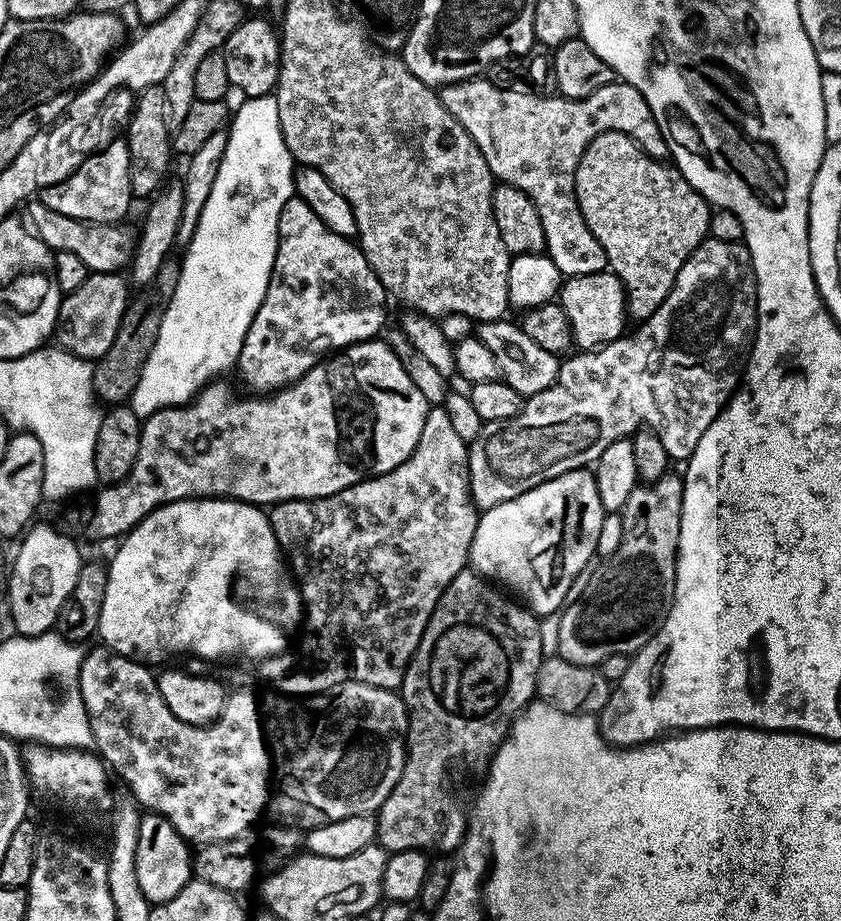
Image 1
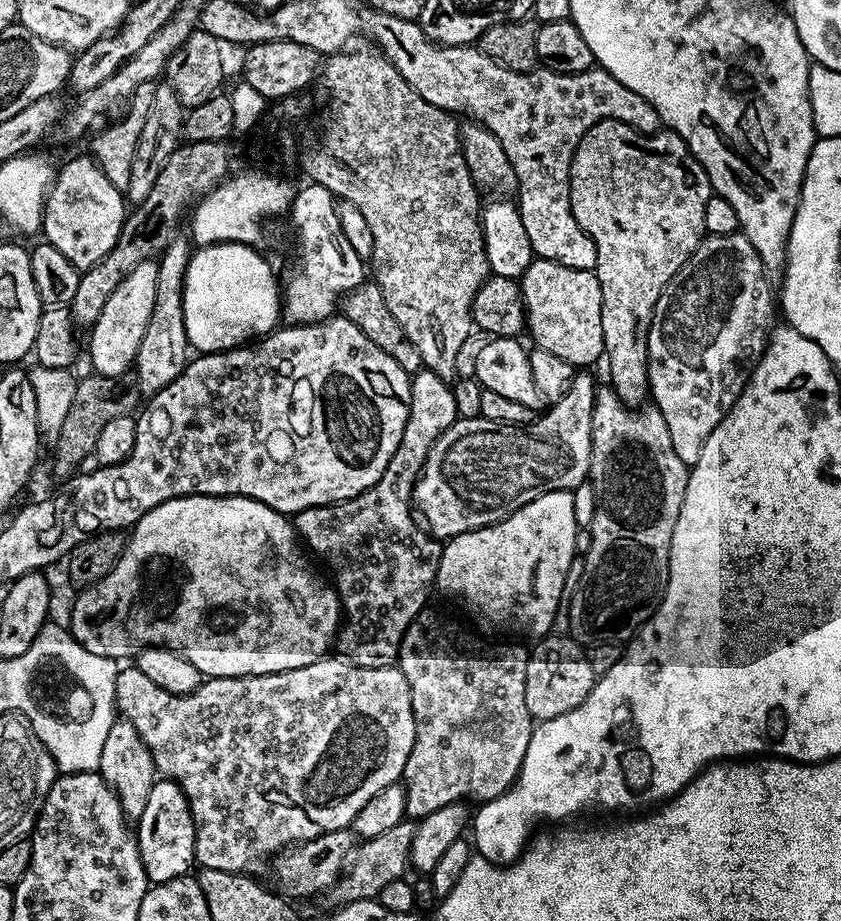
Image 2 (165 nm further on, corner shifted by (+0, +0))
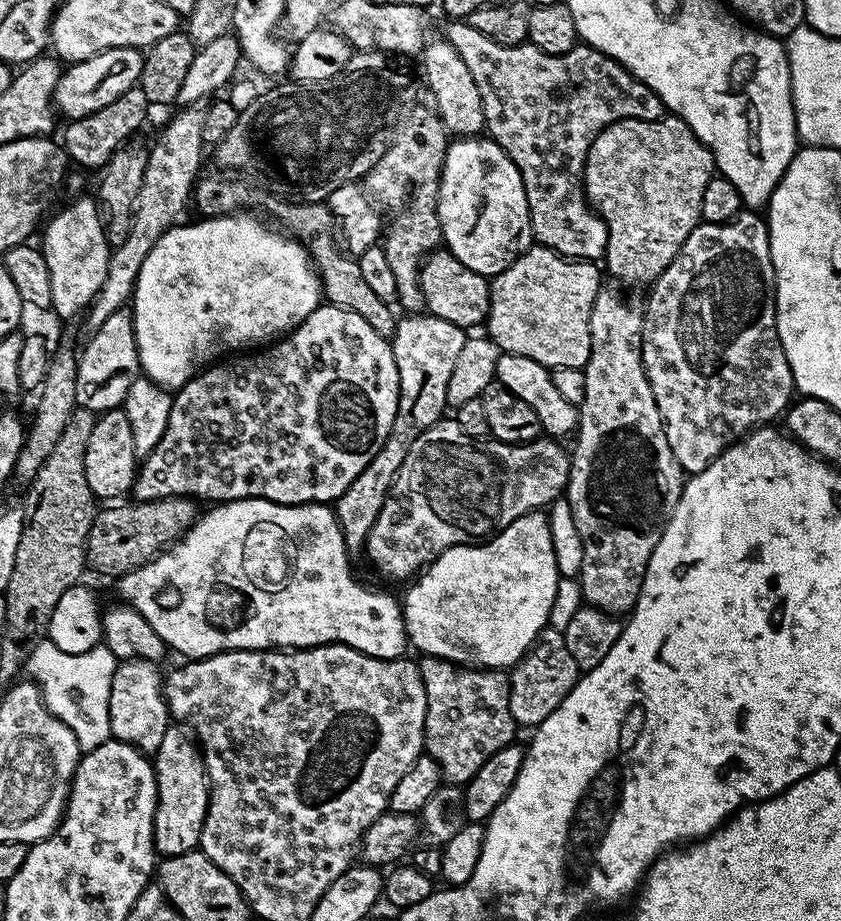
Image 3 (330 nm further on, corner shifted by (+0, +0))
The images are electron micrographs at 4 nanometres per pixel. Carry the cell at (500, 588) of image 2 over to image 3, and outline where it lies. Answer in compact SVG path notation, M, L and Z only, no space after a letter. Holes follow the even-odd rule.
M540 510L527 512L526 515L520 516L514 522L510 522L510 526L506 526L501 532L495 533L487 542L459 544L453 548L447 548L441 556L437 556L431 564L427 565L427 567L407 585L407 587L409 586L408 593L402 596L402 607L405 630L408 632L408 643L413 649L416 647L417 650L420 651L420 654L424 656L437 656L443 660L451 657L453 661L464 661L469 665L479 666L489 670L511 669L526 654L526 650L534 642L534 638L538 633L542 631L543 628L549 627L548 615L550 614L550 606L554 606L554 594L558 590L558 582L560 579L562 579L562 577L556 566L554 542L551 538L549 517ZM459 644L465 644L469 649L456 648ZM452 648L456 649L452 652Z

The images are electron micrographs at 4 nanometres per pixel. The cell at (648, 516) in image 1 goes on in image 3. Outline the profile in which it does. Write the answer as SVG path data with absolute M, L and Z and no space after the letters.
M601 287L600 293L594 298L594 310L590 310L590 358L584 367L586 378L586 394L578 406L580 422L574 433L576 445L570 448L570 463L568 465L568 487L566 489L567 511L570 521L577 528L581 538L582 562L578 579L580 581L580 594L585 605L597 608L609 614L631 613L640 593L640 587L646 574L646 566L650 562L650 554L654 554L654 546L658 546L658 538L666 530L670 518L674 514L674 506L678 506L678 498L682 494L686 483L686 473L681 468L678 458L674 458L674 450L670 442L666 442L664 419L658 410L658 402L654 398L654 390L648 381L648 369L644 366L642 342L644 341L644 318L632 304L624 301L624 296L619 292L619 287Z

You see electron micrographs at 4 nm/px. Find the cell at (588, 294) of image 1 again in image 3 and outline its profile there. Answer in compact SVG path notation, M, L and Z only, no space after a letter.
M543 246L527 248L506 270L491 277L487 335L500 347L501 353L534 358L534 362L543 364L549 370L558 366L584 369L590 358L590 310L594 310L594 298L602 287L600 272L596 268L599 267L595 263L560 256Z

